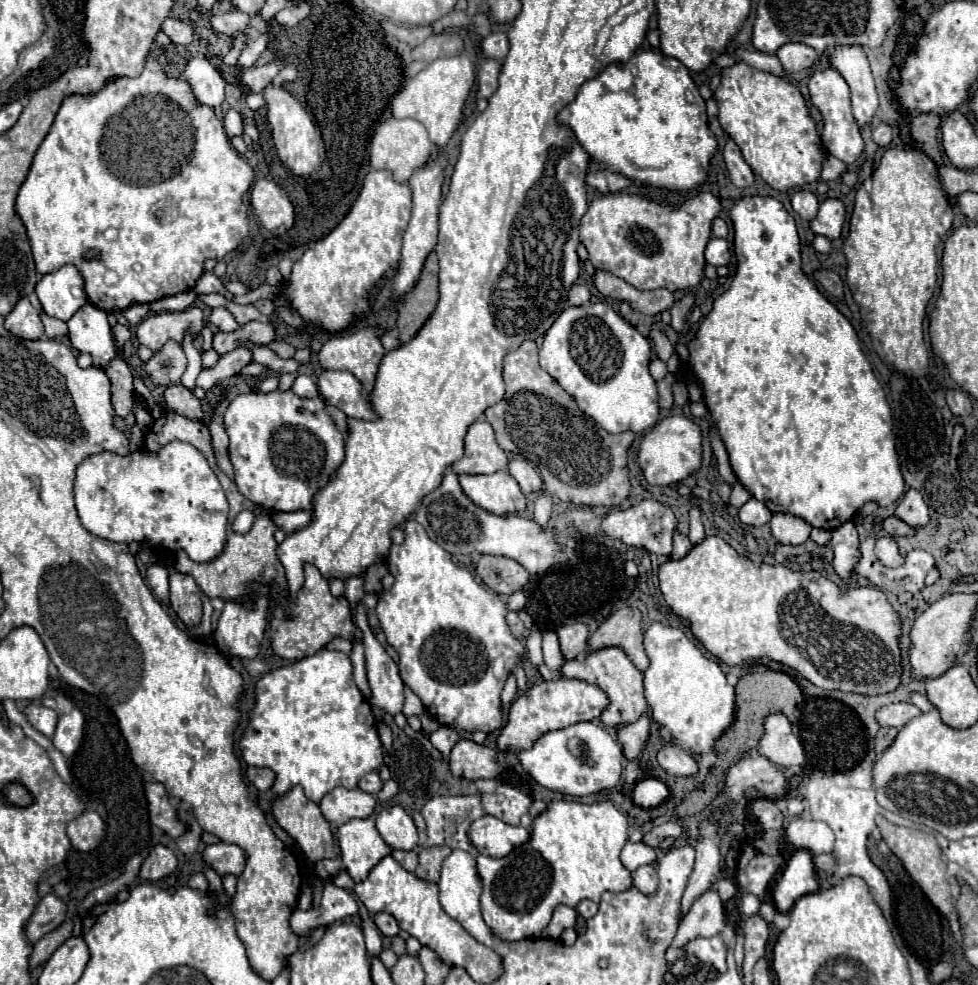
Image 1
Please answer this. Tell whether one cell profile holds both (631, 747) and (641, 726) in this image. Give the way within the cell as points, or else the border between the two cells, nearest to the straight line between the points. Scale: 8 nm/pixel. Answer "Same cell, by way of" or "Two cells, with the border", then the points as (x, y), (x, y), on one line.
Same cell, by way of (630, 734)

